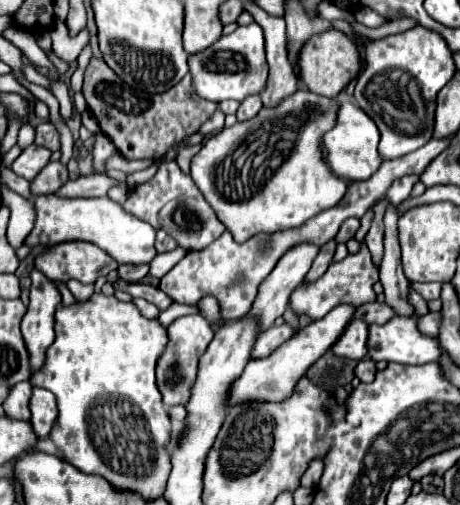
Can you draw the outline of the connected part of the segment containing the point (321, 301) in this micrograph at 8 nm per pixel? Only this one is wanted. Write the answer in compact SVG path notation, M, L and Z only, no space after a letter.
M363 244L363 248L357 254L349 254L341 262L333 262L317 282L297 286L295 292L291 294L291 310L295 314L307 314L309 318L317 320L317 318L323 318L329 310L333 310L339 304L361 306L367 302L375 302L373 284L377 280L379 280L379 270L373 264L367 246Z

